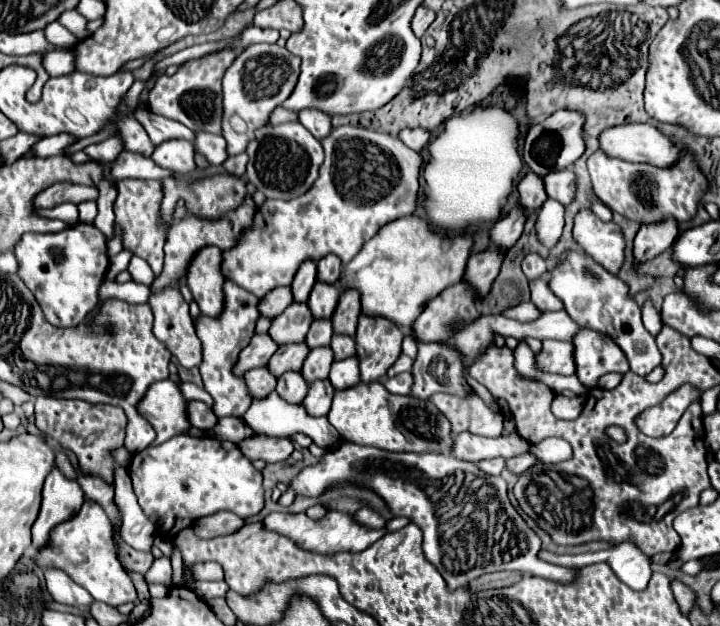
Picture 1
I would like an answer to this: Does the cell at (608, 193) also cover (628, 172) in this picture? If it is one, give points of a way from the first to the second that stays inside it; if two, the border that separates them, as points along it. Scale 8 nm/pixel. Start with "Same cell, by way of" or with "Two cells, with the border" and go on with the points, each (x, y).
Same cell, by way of (622, 184)

